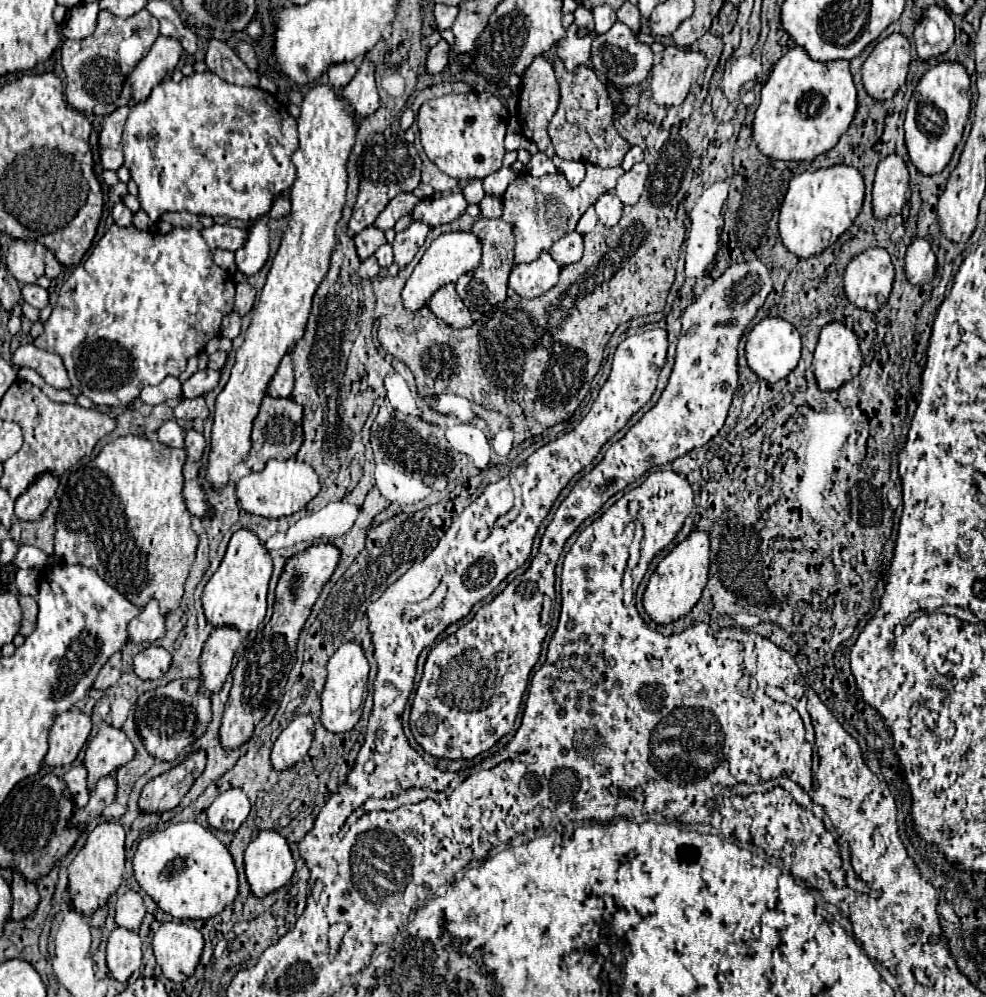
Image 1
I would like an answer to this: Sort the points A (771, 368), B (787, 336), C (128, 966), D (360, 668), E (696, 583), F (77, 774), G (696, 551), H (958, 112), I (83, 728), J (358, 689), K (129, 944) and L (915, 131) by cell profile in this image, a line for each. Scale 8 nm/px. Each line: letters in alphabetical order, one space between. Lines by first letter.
A B
C K
D J
E G
F
H L
I

